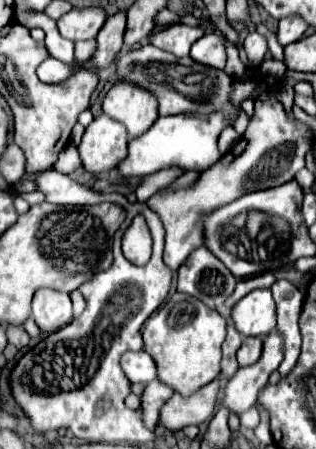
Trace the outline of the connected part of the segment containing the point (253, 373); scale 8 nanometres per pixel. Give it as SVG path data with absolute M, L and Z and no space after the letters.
M275 327L267 337L263 337L263 353L261 359L249 367L239 367L235 377L225 387L225 395L221 405L231 413L239 415L251 409L257 403L259 391L267 385L269 375L283 361L283 335Z

